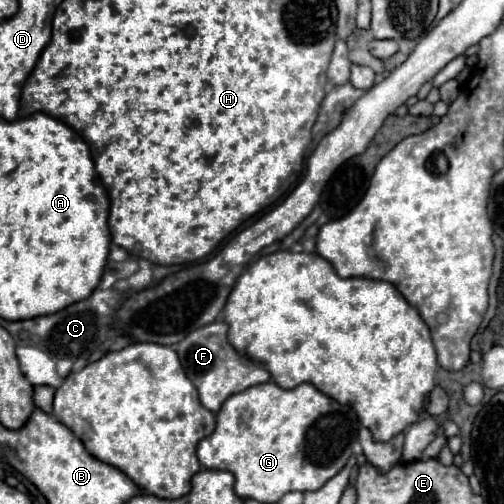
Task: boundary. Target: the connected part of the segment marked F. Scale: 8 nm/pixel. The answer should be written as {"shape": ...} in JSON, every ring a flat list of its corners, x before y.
{"shape":[[212,322,210,326,202,326,202,330,194,330,194,334,188,334,182,342,176,344,176,352,182,362,182,368,198,388,200,402,214,414,220,410,220,406,228,396,270,380,270,374,266,368,262,368,260,364,256,364,246,356,240,356,228,344,226,332,228,332,226,322]]}

